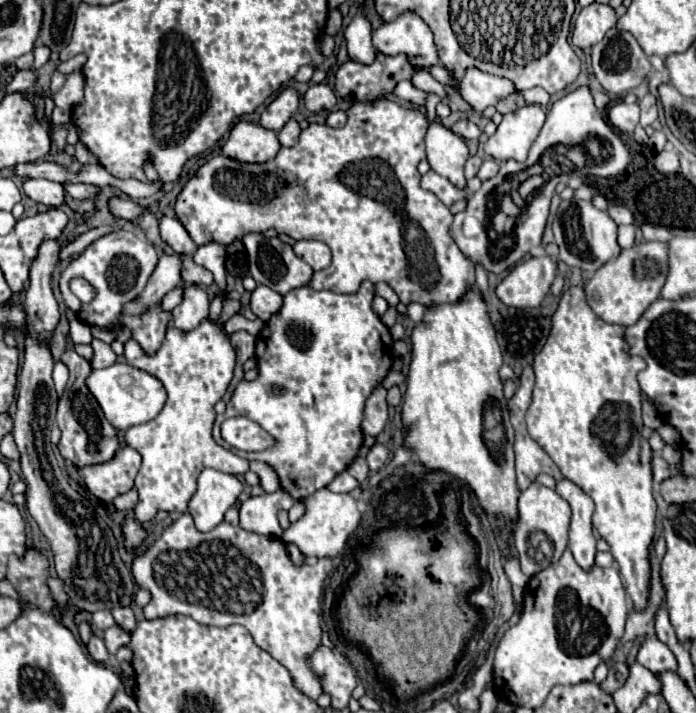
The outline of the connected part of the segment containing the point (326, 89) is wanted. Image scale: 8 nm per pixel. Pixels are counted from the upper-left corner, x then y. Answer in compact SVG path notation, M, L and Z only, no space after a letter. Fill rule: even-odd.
M314 84L304 94L304 106L310 112L332 112L336 106L336 94L328 84Z

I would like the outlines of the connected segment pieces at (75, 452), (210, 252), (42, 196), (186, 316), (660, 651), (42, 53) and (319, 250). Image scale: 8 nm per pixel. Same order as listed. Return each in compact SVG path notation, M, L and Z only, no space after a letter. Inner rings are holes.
M66 350L60 360L68 366L70 380L66 384L66 390L64 390L64 396L60 400L58 414L56 414L58 428L62 430L58 450L66 460L70 460L78 468L84 468L86 464L102 464L104 460L110 460L114 456L118 448L118 440L116 440L116 430L112 428L112 424L108 424L108 420L100 412L98 402L94 400L94 396L84 384L84 380L92 372L92 366L88 360L78 356L74 350Z
M206 244L196 250L196 264L202 264L204 268L214 272L214 278L216 278L216 284L220 290L226 290L224 258L226 258L226 250L220 244Z
M30 178L24 182L24 190L26 194L48 206L48 208L60 208L64 204L64 186L62 184L56 184L56 182L50 182L50 180L36 180L36 178Z
M186 286L184 302L172 310L174 326L182 332L190 332L208 318L208 294L202 286Z
M646 638L638 652L638 662L648 668L654 676L662 672L676 672L676 658L666 644L660 644L658 638Z
M42 45L39 47L35 47L33 50L34 54L34 69L39 69L41 66L43 66L50 58L50 50L47 46Z
M300 240L294 244L296 256L300 256L304 262L308 262L314 270L324 270L330 266L330 248L324 242L318 240Z

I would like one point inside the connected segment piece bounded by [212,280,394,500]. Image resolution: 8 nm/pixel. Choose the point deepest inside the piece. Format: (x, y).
(320, 356)

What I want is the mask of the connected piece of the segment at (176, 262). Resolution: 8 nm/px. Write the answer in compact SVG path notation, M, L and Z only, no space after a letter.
M160 252L156 270L152 272L144 292L140 294L140 300L132 300L132 304L128 304L128 312L140 312L140 308L158 304L166 292L170 292L174 286L178 286L182 282L180 268L182 268L180 254Z

